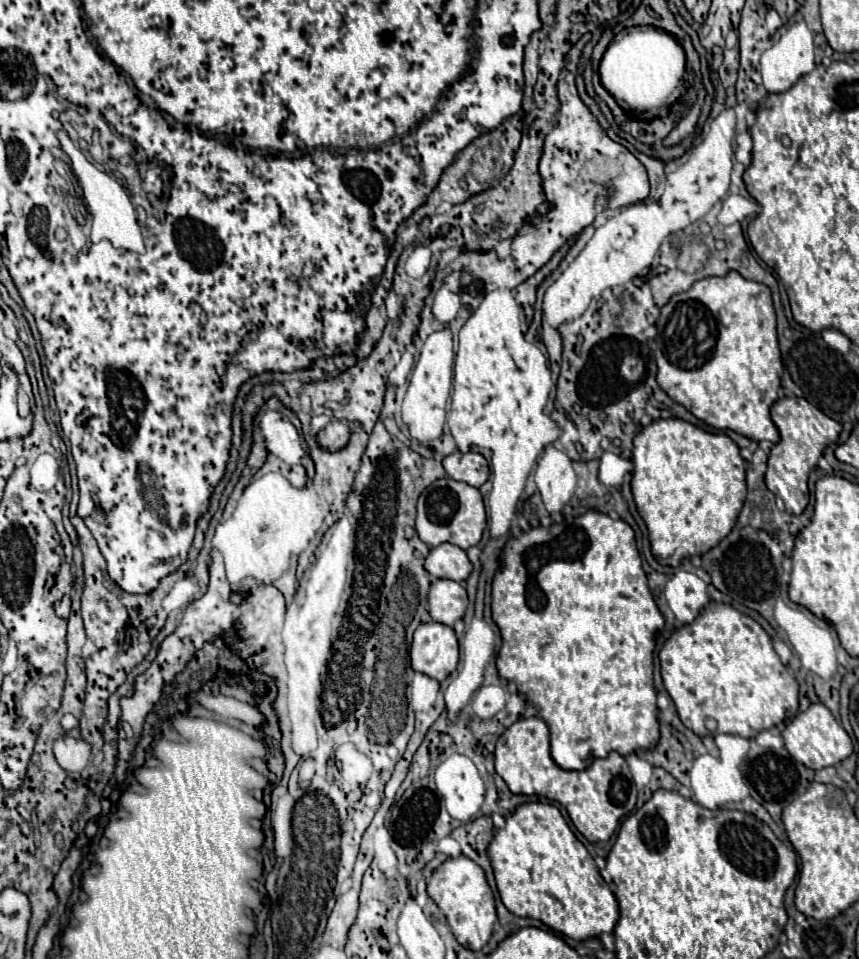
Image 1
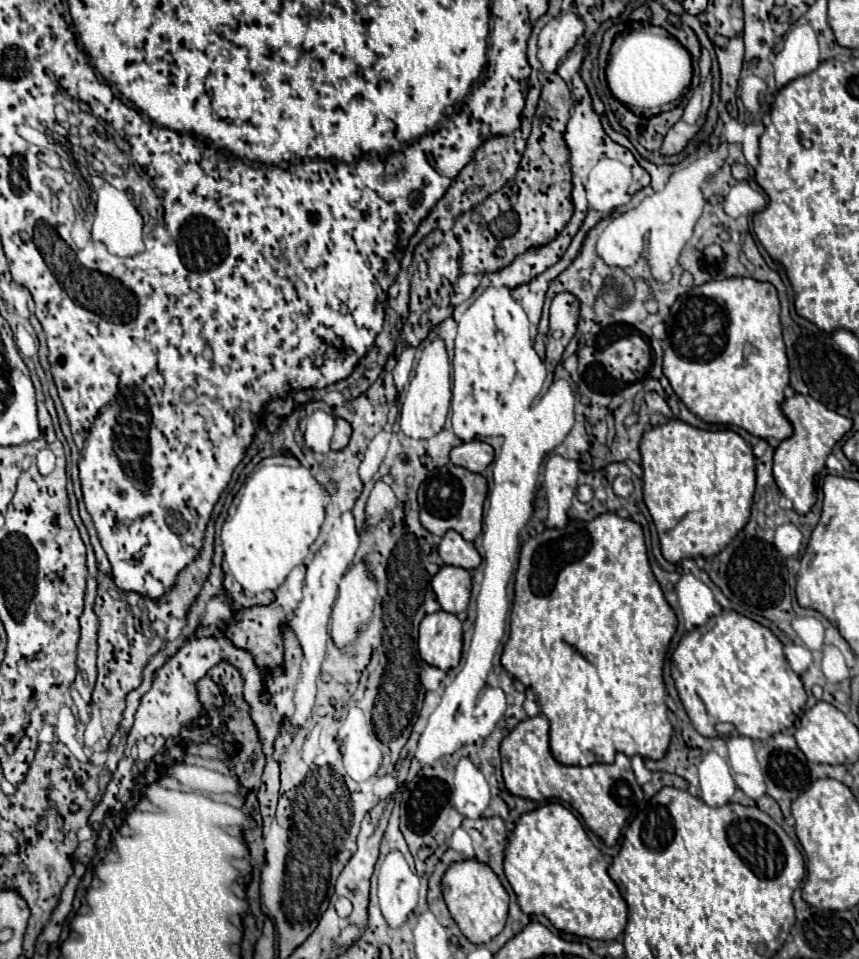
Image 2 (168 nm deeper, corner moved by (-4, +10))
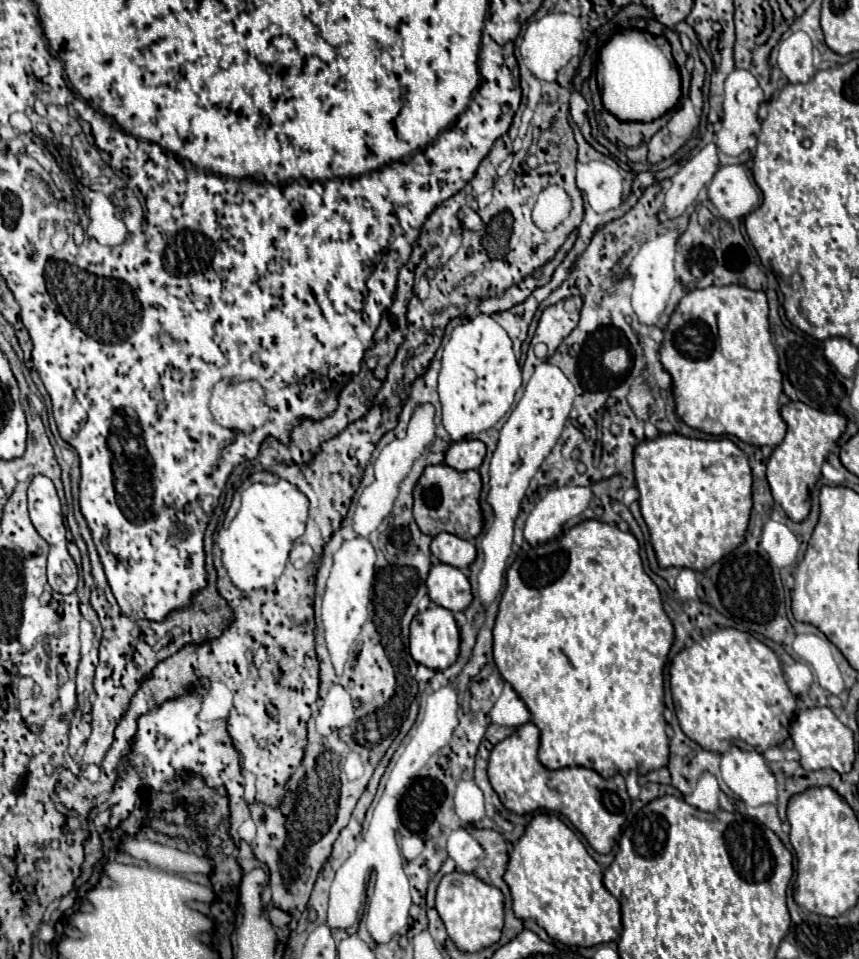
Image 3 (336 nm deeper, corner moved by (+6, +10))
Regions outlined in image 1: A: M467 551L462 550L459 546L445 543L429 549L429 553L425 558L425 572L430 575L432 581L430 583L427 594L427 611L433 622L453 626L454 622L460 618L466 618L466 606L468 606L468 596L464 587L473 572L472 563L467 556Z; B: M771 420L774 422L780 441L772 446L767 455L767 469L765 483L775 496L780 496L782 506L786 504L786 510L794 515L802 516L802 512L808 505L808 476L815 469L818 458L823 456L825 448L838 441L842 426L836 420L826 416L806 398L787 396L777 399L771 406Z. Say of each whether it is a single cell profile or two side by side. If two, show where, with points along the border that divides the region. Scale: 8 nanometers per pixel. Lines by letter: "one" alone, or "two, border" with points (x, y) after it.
A: two, border (432, 579), (446, 578), (463, 583)
B: one

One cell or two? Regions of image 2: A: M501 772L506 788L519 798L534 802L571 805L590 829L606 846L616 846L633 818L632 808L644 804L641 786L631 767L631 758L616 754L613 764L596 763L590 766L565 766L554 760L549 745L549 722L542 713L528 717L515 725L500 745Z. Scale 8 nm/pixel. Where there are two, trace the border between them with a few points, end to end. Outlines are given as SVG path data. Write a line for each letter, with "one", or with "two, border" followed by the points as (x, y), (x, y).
A: one

